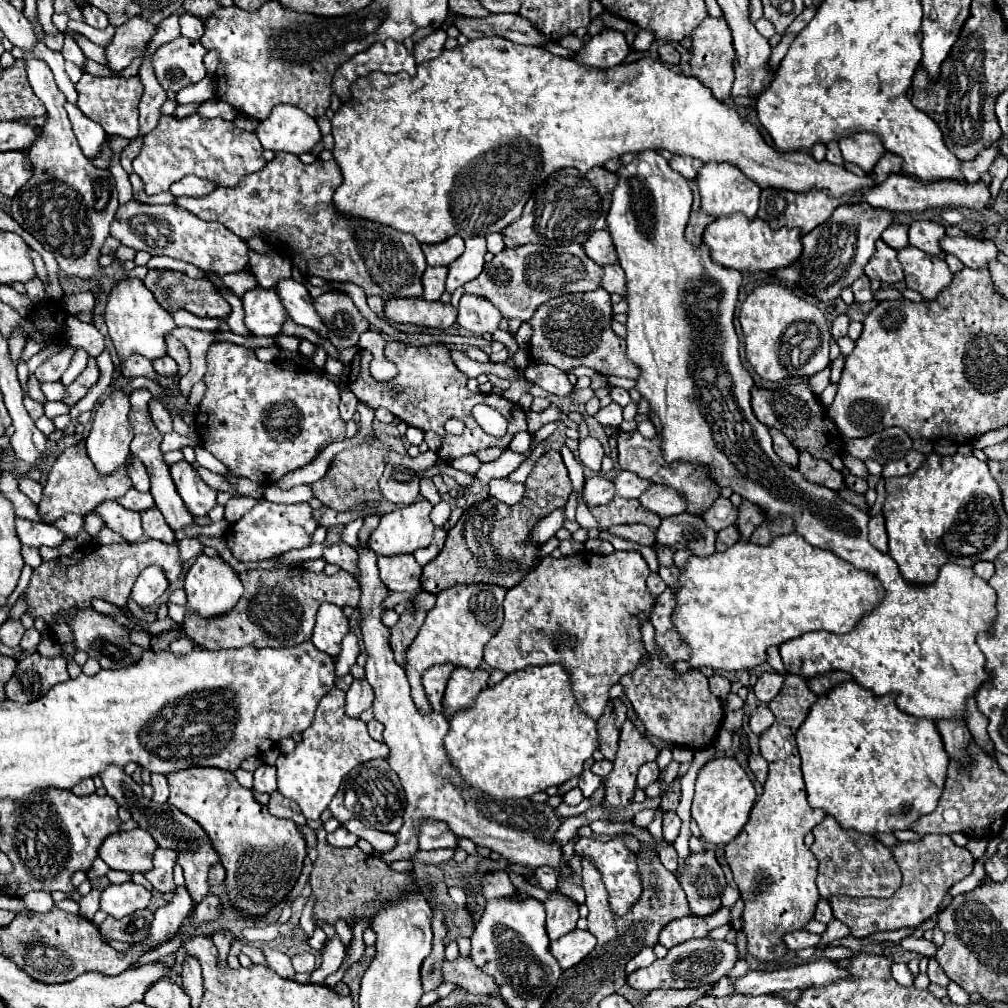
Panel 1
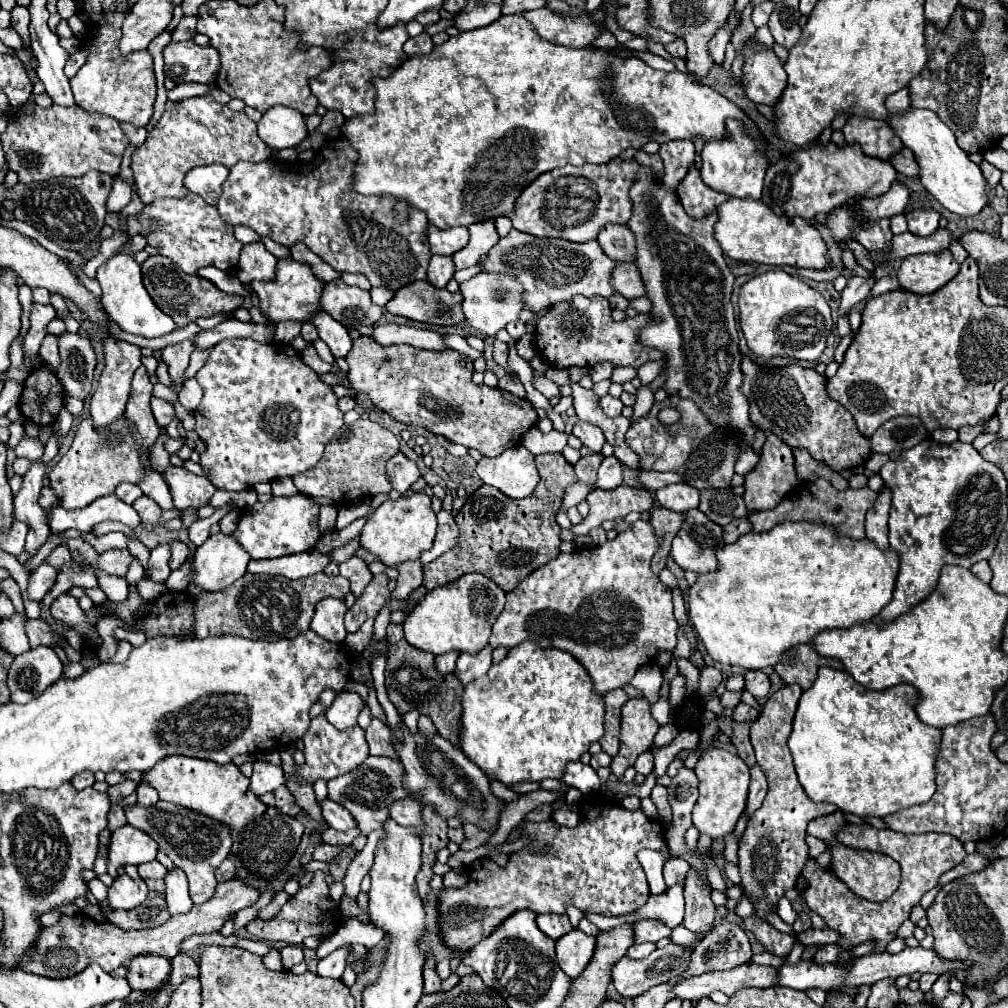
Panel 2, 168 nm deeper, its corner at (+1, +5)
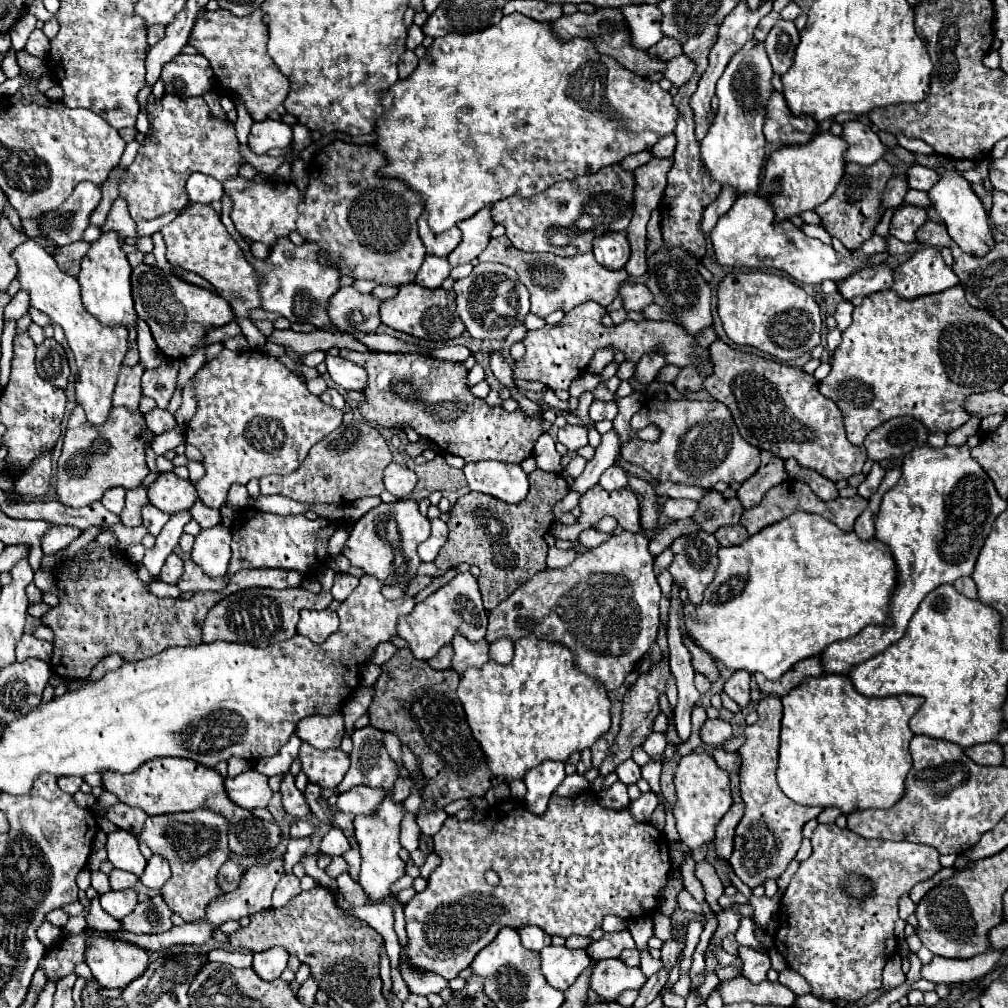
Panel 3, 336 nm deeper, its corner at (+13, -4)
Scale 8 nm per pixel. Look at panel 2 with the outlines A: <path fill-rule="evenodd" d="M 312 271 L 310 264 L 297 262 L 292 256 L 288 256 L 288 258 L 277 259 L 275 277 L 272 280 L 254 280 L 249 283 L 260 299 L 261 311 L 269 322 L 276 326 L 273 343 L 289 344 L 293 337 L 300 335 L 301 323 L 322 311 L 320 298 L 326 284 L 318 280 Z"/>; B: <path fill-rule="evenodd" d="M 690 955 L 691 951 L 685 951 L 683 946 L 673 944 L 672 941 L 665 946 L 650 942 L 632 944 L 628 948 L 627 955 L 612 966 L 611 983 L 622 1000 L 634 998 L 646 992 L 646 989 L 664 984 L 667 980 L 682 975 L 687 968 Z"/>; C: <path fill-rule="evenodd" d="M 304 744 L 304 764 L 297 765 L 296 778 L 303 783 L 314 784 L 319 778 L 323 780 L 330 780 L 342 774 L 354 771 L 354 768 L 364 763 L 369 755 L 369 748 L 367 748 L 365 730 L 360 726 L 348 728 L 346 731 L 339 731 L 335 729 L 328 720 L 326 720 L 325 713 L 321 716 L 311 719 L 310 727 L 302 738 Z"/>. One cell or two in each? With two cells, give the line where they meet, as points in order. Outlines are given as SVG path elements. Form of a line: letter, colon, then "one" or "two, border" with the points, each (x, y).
A: two, border (300, 323), (295, 319), (286, 319), (279, 321), (275, 325)
B: two, border (659, 945), (645, 957), (633, 958), (626, 955)
C: one

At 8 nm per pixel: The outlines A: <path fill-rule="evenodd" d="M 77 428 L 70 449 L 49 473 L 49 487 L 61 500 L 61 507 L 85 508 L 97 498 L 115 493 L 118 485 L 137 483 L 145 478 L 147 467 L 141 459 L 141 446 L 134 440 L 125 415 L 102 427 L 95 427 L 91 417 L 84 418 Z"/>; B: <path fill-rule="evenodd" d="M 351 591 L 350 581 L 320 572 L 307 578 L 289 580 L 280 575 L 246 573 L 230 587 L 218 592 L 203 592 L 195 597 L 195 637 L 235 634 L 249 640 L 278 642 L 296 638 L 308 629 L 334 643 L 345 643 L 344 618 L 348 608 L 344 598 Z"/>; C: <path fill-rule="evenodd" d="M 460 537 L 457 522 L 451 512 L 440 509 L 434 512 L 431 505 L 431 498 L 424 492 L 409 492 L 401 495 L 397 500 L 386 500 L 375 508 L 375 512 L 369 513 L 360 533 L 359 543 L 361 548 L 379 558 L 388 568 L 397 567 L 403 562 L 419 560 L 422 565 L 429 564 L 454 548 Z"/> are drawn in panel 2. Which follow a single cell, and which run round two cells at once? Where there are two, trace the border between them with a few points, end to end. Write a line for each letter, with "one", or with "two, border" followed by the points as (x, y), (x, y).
A: one
B: two, border (342, 599), (332, 596), (322, 598), (314, 606), (309, 628)
C: two, border (437, 513), (433, 542), (419, 556), (419, 559)

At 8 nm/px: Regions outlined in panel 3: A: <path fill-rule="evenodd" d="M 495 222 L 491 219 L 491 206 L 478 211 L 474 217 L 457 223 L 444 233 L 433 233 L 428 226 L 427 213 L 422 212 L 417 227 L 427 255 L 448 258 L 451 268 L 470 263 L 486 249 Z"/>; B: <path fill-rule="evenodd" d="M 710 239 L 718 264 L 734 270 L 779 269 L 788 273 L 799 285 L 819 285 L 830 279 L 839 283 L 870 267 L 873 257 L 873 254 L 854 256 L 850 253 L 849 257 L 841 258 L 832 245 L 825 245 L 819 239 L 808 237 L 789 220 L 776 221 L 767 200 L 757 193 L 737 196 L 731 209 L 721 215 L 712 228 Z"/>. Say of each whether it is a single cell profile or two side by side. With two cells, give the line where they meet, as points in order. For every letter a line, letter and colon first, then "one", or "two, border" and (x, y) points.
A: two, border (457, 225), (460, 231), (459, 243), (447, 255), (448, 257)
B: one

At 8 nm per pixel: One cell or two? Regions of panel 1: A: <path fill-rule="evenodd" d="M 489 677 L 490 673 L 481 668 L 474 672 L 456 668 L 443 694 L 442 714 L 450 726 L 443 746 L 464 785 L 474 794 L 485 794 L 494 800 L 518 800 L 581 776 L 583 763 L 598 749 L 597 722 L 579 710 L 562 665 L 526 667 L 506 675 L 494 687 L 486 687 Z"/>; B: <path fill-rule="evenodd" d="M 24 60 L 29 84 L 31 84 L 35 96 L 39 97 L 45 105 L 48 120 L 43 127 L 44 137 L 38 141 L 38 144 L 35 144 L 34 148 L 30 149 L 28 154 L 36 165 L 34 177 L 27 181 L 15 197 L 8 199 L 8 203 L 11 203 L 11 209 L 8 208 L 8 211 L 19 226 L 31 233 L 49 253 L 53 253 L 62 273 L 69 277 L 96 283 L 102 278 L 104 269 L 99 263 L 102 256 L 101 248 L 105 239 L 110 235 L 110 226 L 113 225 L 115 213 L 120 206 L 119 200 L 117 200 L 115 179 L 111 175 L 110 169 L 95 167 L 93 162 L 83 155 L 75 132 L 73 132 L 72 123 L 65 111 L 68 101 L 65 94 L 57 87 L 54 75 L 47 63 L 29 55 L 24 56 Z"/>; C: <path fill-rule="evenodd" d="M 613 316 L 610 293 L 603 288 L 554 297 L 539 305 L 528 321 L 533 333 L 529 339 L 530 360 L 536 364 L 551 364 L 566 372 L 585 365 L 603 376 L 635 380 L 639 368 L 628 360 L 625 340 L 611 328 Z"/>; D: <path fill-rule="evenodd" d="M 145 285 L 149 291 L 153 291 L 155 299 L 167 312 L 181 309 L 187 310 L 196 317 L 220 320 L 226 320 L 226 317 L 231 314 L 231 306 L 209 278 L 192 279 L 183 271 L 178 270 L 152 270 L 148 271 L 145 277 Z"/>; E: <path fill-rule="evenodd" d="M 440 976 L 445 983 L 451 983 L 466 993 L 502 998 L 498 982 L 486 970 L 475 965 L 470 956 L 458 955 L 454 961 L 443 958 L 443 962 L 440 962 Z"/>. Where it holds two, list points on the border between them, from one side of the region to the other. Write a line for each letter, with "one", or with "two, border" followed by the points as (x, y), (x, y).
A: two, border (486, 688), (483, 688), (476, 695), (470, 707), (456, 712), (448, 720)
B: one
C: one
D: one
E: one

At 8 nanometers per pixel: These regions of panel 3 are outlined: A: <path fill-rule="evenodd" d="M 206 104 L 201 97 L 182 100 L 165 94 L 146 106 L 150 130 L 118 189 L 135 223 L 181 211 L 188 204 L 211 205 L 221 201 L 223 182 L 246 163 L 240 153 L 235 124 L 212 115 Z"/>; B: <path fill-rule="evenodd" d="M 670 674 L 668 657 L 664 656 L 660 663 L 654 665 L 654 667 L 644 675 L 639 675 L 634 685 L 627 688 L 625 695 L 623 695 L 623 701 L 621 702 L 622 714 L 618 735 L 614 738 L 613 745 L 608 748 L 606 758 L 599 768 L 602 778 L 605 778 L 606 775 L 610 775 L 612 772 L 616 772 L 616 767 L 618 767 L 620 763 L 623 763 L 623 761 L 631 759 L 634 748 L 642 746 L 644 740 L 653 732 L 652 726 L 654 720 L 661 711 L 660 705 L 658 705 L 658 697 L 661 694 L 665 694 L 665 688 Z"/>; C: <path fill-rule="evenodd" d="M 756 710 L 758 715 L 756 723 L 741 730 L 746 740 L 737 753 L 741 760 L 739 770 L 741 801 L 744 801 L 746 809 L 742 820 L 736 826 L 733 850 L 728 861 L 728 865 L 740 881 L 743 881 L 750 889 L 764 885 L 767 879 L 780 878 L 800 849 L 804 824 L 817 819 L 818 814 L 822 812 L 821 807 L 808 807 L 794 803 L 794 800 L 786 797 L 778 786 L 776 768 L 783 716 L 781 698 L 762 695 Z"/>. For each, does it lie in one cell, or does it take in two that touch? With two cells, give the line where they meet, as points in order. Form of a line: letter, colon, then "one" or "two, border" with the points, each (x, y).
A: two, border (222, 182), (204, 172), (194, 172), (184, 184), (184, 195), (189, 203)
B: one
C: one

